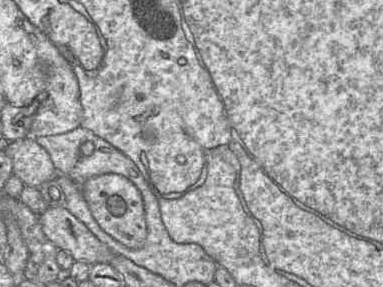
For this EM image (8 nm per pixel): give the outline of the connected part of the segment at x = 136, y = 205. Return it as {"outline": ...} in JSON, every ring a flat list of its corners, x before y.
{"outline":[[116,174,92,177,80,185,82,195,99,227,129,249,140,249,147,237,142,196,127,178]]}

